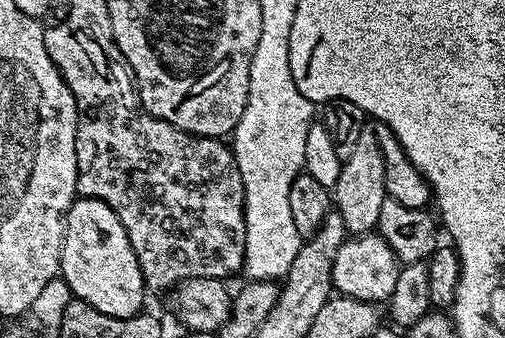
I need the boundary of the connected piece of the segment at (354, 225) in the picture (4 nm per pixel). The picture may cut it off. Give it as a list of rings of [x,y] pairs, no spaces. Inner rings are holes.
[[[364,124],[353,155],[343,161],[341,175],[333,190],[333,209],[341,215],[348,234],[362,235],[372,232],[379,224],[381,203],[388,197],[385,191],[385,161],[381,159],[381,147],[377,143],[375,125]]]

